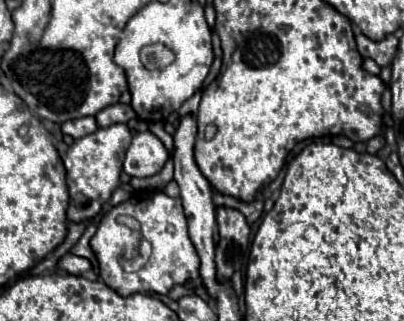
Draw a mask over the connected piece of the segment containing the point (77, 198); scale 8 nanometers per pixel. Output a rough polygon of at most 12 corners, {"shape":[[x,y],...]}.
{"shape":[[126,124],[78,138],[68,218],[96,216],[120,184]]}

